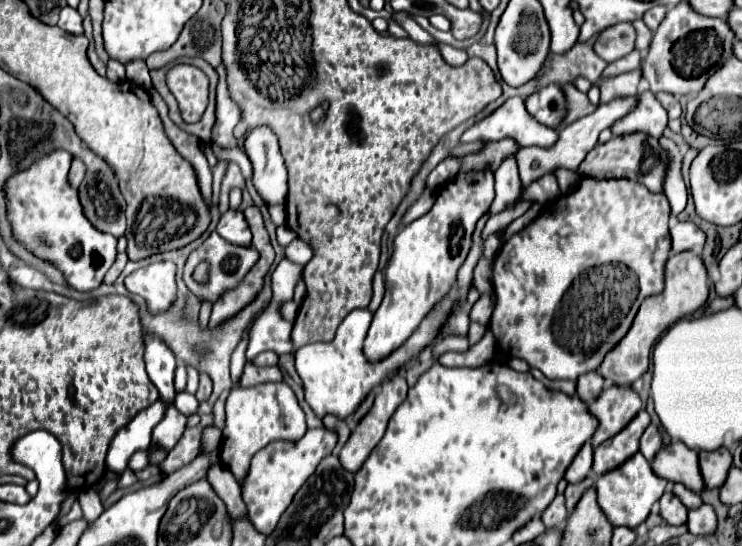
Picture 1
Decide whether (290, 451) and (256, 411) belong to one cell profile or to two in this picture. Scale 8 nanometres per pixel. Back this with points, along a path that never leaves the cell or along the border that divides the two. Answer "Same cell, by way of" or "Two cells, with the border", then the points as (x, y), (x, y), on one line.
Two cells, with the border (239, 483), (244, 481), (256, 452), (259, 452), (262, 448), (275, 441), (298, 441), (306, 434), (307, 429)

